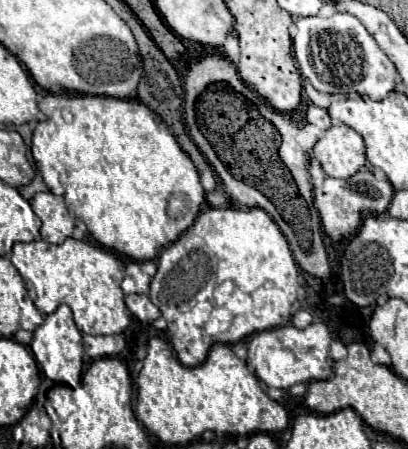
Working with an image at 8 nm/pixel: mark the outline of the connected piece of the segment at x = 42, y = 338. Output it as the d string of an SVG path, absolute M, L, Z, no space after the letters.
M62 304L56 312L48 314L44 324L38 326L38 330L34 330L34 340L32 340L30 348L34 352L34 358L40 364L42 372L50 380L66 384L66 386L72 386L72 388L76 388L80 384L82 354L84 354L84 350L82 350L82 334L76 328L76 324L72 320L72 310L66 304Z

